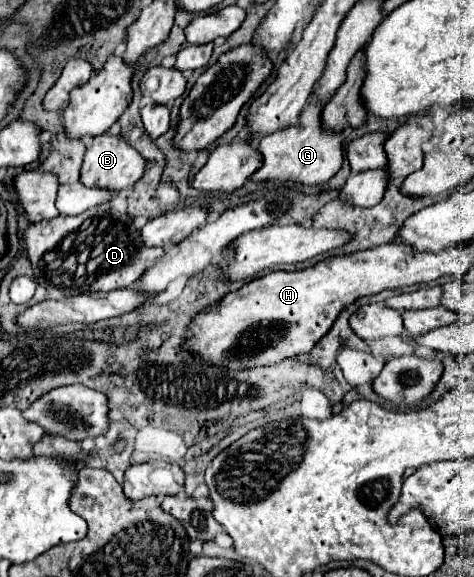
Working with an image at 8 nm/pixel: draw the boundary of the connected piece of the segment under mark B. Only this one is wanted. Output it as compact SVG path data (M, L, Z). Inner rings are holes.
M100 134L92 138L90 148L86 150L84 164L80 170L80 182L88 184L90 188L100 188L108 192L122 192L124 188L132 186L144 174L144 160L138 156L130 144L122 140L118 134Z

